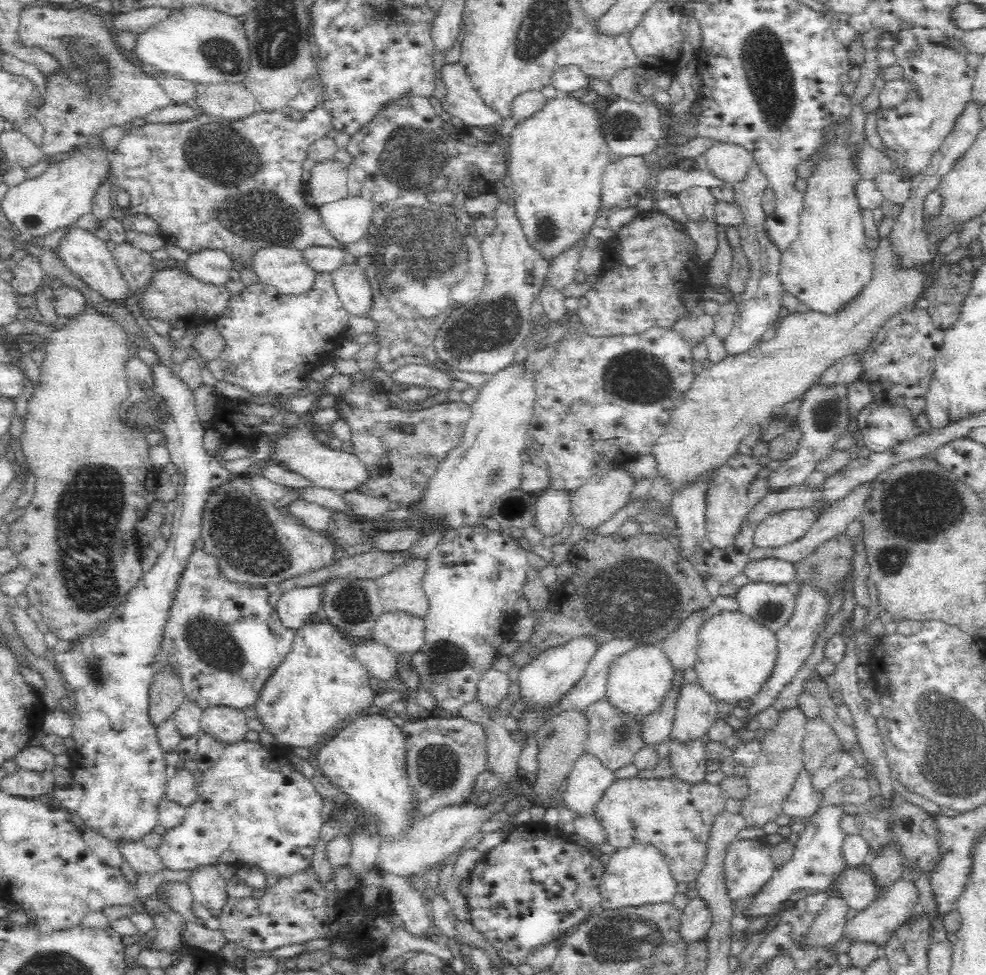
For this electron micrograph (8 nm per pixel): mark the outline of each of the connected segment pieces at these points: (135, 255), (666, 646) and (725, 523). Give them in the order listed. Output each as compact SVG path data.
M124 241L116 244L112 253L127 287L139 292L146 288L156 272L153 269L154 259L150 252L134 248Z
M702 615L692 616L664 639L660 650L668 658L674 674L684 674L694 668L699 646L697 633L703 621Z
M748 455L734 457L727 465L720 467L719 473L714 477L708 489L705 512L705 538L714 546L728 548L734 534L740 530L740 524L746 518L748 511L766 495L766 480L770 473L764 466L756 463L752 456L748 457Z

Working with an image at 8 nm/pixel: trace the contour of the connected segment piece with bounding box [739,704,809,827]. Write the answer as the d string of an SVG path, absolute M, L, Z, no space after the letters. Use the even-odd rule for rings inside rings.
M798 704L793 708L780 710L776 726L765 730L761 736L761 755L752 767L744 770L749 790L742 800L739 814L746 819L747 826L763 827L781 813L780 804L790 794L799 773L805 770L803 742L808 721L809 718Z

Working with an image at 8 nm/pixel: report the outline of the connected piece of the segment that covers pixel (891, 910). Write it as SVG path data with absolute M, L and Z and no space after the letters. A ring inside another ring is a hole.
M903 878L900 879L894 886L891 886L890 889L880 891L876 895L871 906L856 913L856 916L852 919L846 919L844 926L842 926L840 940L844 939L844 941L848 941L850 944L854 944L855 942L872 944L878 947L880 954L883 955L883 951L885 950L888 941L894 936L898 927L902 926L904 918L910 914L918 900L916 887L914 887L912 883L904 881Z

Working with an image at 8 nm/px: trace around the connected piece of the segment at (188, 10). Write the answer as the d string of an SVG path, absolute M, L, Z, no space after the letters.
M209 6L170 8L168 16L136 34L134 54L156 70L198 82L242 81L249 62L243 22Z

